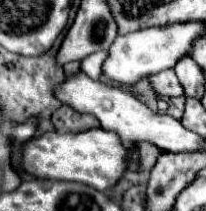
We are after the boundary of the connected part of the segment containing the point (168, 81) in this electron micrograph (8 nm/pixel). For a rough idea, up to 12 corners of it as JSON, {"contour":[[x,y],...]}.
{"contour":[[172,69],[150,75],[158,95],[182,95]]}

